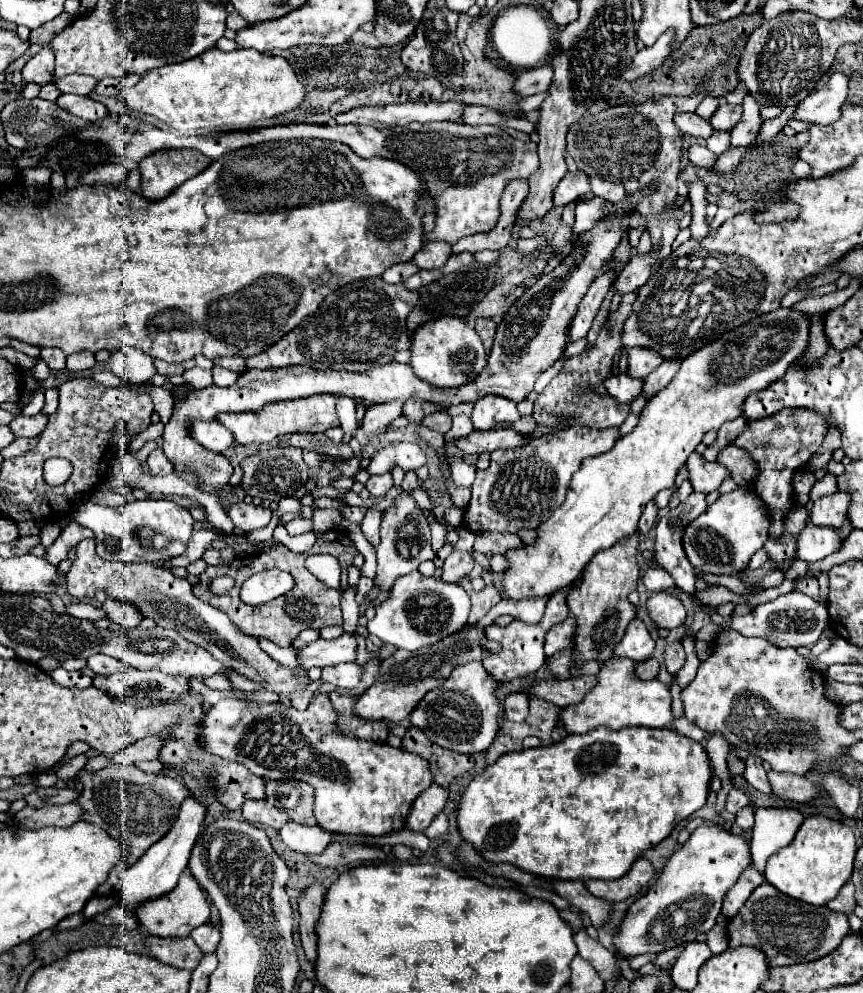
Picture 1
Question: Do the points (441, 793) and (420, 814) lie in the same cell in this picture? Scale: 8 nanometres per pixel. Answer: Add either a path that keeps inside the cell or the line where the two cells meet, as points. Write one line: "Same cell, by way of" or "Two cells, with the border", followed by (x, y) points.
Same cell, by way of (430, 802)

